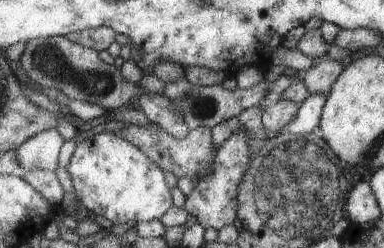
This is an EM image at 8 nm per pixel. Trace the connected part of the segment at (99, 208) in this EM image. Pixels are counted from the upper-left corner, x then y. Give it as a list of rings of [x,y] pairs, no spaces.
[[[103,131],[84,139],[73,152],[66,166],[68,174],[79,199],[92,212],[94,218],[114,224],[129,224],[133,226],[140,221],[153,221],[163,216],[175,205],[164,170],[139,147],[128,142],[116,133]]]

